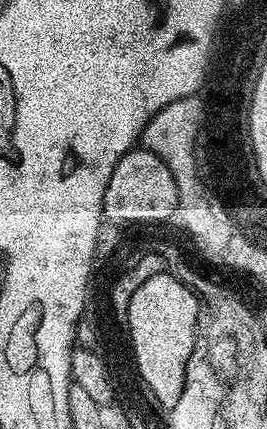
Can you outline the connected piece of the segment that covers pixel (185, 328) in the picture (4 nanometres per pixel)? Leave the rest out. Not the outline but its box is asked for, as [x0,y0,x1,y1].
[127,270,200,402]

